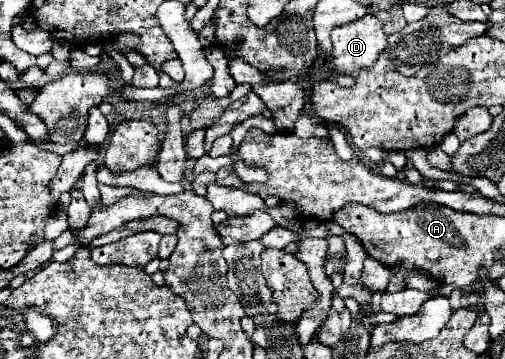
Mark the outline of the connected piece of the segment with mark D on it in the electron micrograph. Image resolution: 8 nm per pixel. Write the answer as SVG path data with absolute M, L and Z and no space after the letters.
M363 16L357 22L335 28L331 32L331 40L331 74L353 74L371 68L379 54L387 48L383 22L375 16Z

